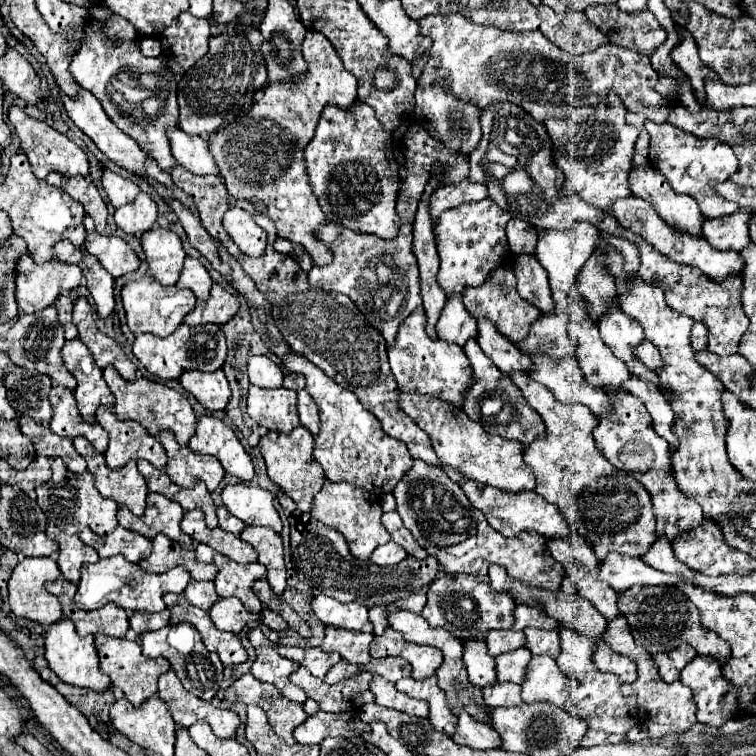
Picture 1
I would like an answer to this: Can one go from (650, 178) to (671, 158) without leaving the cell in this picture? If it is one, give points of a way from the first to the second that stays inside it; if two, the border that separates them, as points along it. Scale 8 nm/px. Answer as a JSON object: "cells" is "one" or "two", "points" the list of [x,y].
{"cells":"two","points":[[649,162],[666,177],[666,182],[669,182],[671,189],[675,193],[688,195],[697,201],[701,213],[706,218]]}

